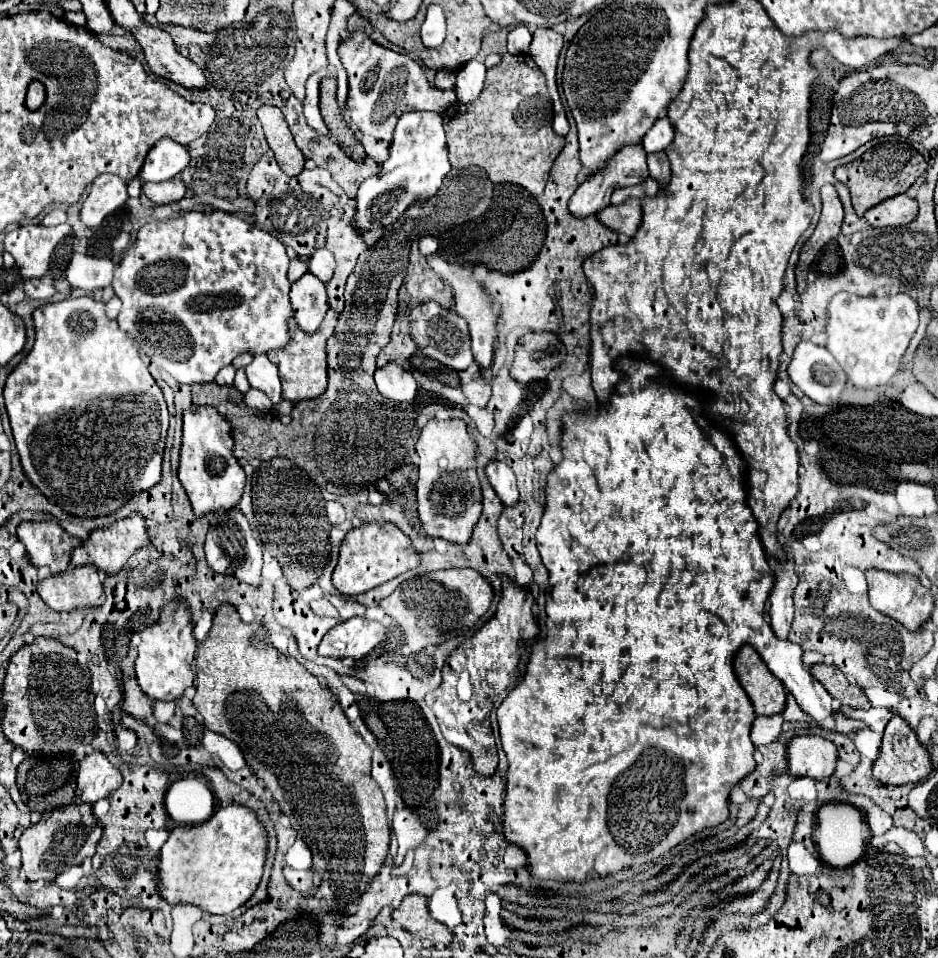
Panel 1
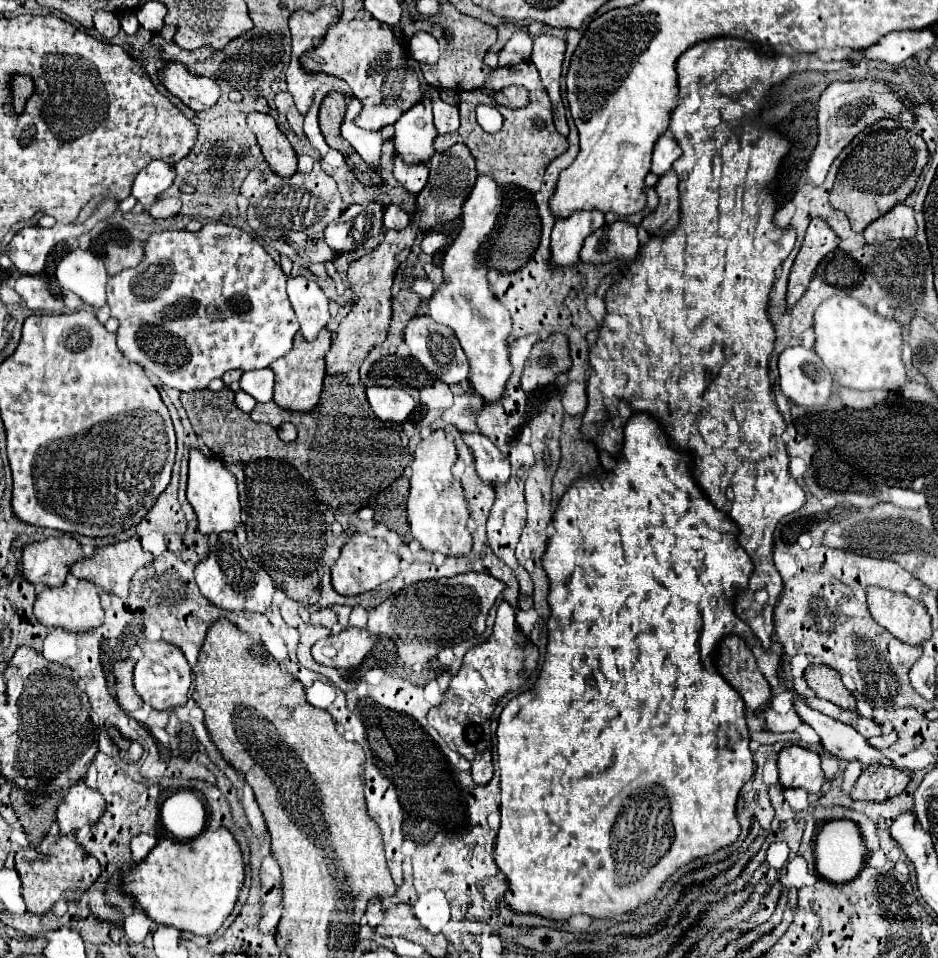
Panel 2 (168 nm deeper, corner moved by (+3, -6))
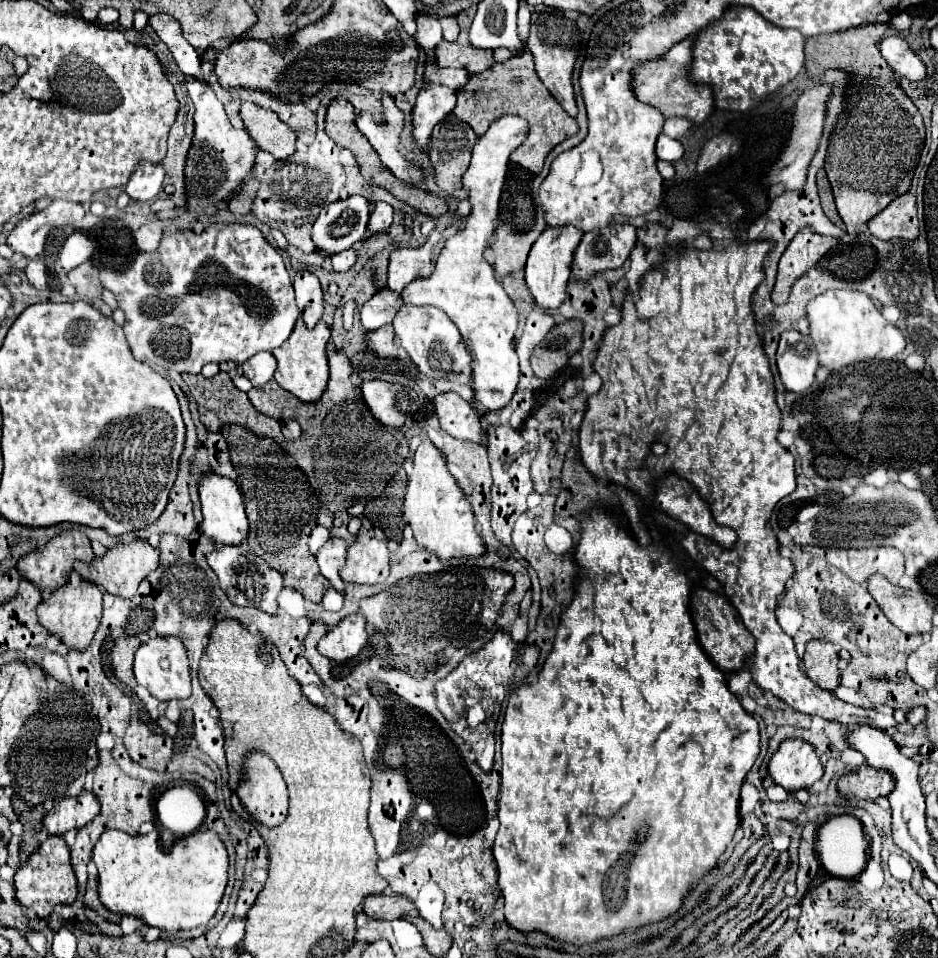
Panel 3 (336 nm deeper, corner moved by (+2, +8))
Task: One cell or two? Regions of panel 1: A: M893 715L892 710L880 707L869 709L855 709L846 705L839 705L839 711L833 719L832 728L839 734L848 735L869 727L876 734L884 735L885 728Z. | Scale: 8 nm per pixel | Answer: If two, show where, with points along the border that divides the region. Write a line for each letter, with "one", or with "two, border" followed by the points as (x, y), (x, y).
A: two, border (839, 709), (844, 716), (861, 720), (867, 726)

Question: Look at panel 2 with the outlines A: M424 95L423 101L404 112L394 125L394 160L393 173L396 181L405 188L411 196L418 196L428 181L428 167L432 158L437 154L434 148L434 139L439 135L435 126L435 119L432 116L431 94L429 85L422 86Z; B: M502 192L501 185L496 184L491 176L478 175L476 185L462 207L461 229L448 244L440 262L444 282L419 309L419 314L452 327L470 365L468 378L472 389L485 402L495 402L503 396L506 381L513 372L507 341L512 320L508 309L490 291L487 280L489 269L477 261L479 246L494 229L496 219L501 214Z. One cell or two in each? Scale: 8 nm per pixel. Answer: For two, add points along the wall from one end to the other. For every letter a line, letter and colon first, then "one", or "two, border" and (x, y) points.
A: two, border (396, 158), (398, 157), (410, 166), (426, 165)
B: one

